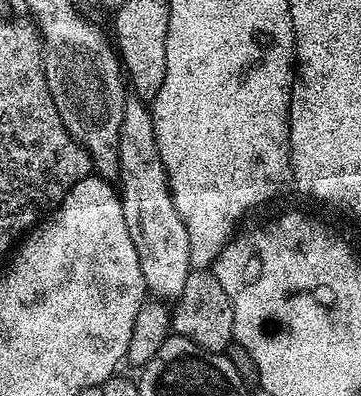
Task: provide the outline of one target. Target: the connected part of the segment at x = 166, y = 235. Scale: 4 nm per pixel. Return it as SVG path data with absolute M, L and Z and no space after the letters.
M138 99L126 100L117 154L123 219L127 219L127 231L131 234L131 243L135 243L135 255L139 255L139 271L143 271L143 283L154 298L166 303L172 302L183 291L184 285L187 284L187 275L191 272L191 239L187 239L187 227L183 227L183 219L175 209L169 190L169 176L163 167L159 147L155 143L153 115L146 102Z

